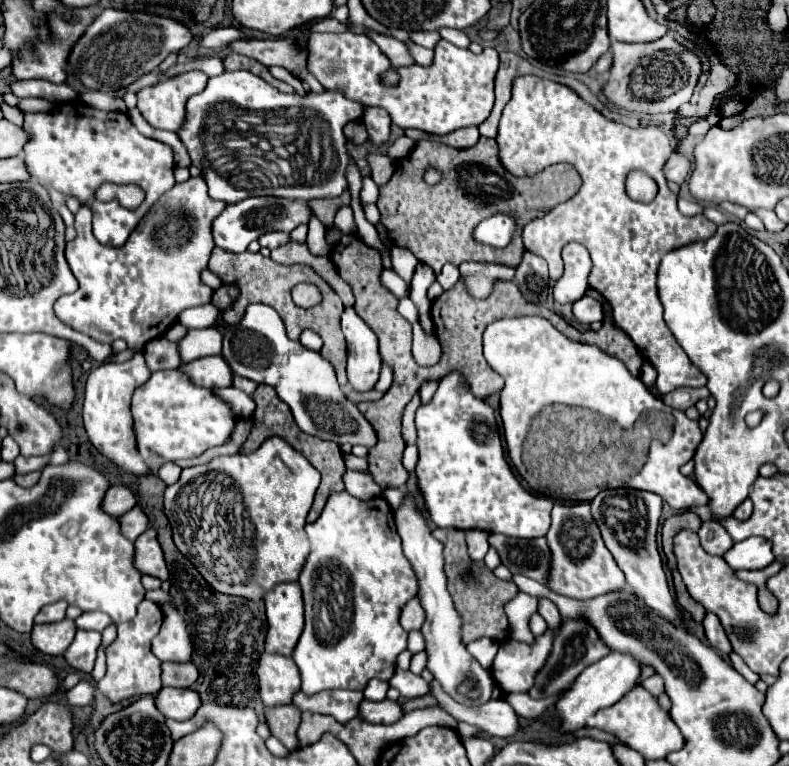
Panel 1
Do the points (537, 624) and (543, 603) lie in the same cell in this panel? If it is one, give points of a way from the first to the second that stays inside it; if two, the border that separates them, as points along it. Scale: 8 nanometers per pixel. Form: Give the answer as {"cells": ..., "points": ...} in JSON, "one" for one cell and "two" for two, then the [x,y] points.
{"cells":"two","points":[[537,612],[542,615],[544,620],[546,620],[549,629]]}

